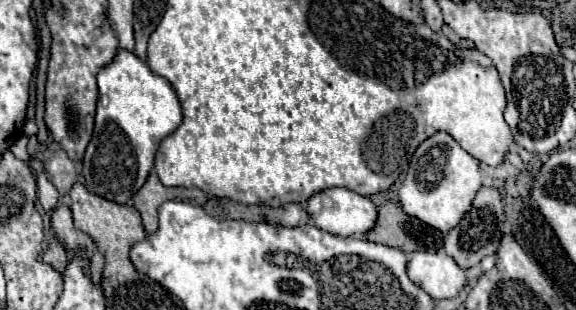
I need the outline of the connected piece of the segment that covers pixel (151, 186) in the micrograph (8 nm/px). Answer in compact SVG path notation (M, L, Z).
M151 172L147 182L133 196L135 208L139 210L139 214L143 218L145 232L155 232L157 230L157 204L161 204L161 200L169 200L169 198L173 198L173 200L193 198L193 202L201 204L201 206L205 206L205 202L207 202L207 196L201 190L195 190L195 188L167 188L167 186L161 184L157 174Z

